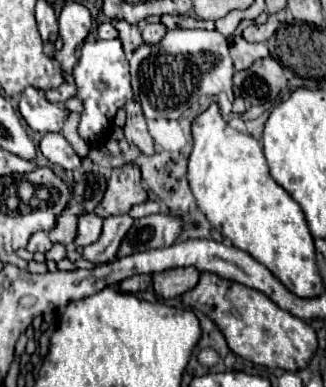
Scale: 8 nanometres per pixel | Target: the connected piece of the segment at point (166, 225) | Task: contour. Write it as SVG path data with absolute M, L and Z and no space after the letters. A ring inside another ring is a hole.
M156 213L136 219L120 243L116 259L132 255L134 251L170 247L178 239L178 219L170 213Z

